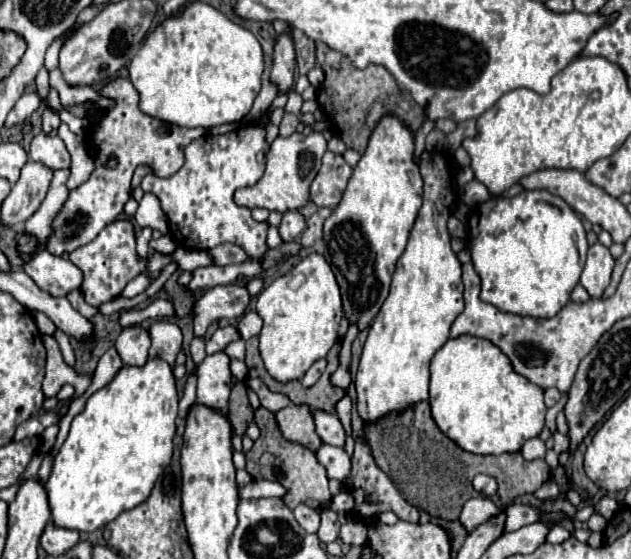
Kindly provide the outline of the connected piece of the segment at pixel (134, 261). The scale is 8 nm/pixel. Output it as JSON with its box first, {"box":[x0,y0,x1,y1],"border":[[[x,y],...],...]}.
{"box":[70,219,146,307],"border":[[[128,219],[112,221],[110,225],[106,225],[94,241],[72,251],[70,261],[84,273],[82,293],[84,293],[86,303],[92,307],[98,307],[100,303],[116,299],[122,293],[122,289],[126,287],[126,283],[132,281],[136,275],[140,275],[146,269],[146,261],[142,261],[136,253],[134,227]]]}

